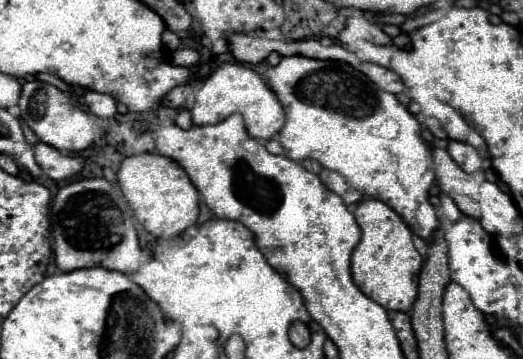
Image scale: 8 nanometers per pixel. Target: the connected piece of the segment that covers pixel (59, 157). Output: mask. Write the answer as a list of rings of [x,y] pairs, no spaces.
[[[38,143],[34,147],[34,157],[36,157],[36,163],[42,167],[44,175],[48,175],[50,179],[56,179],[56,181],[74,177],[76,173],[82,171],[82,165],[84,165],[82,157],[64,155],[46,143]]]

